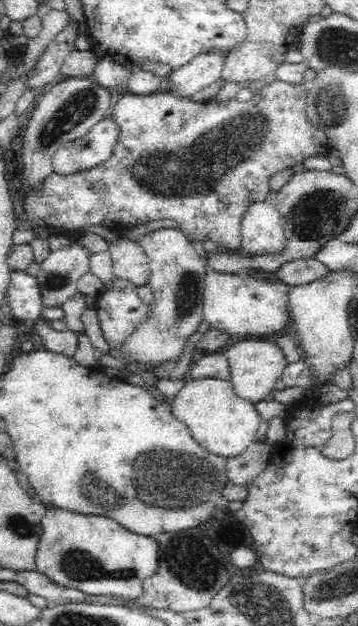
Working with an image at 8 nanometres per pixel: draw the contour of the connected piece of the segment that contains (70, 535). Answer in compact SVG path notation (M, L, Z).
M53 509L43 517L42 526L36 570L57 585L72 587L83 593L137 599L143 593L143 582L157 569L159 545L151 537L136 535L106 516Z

